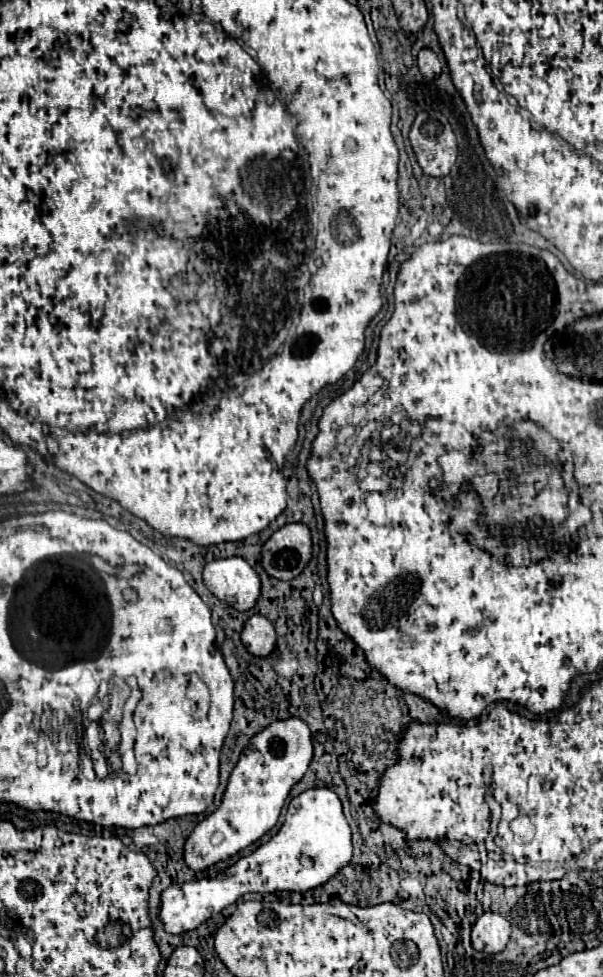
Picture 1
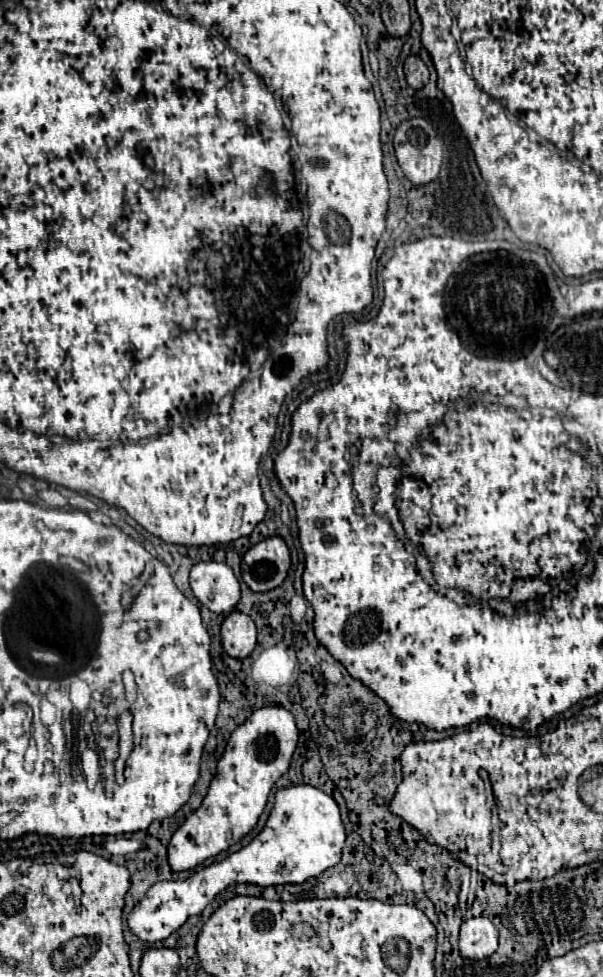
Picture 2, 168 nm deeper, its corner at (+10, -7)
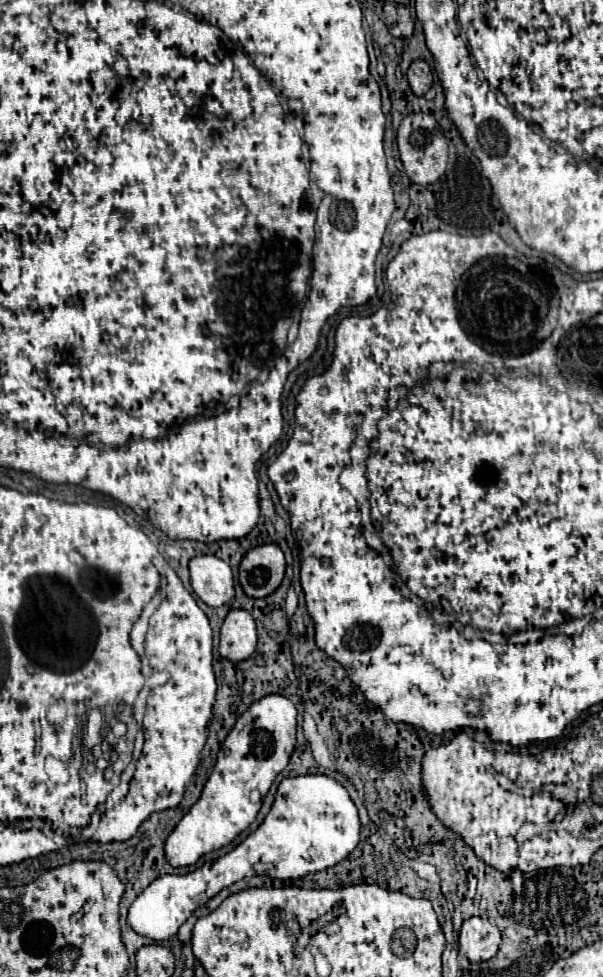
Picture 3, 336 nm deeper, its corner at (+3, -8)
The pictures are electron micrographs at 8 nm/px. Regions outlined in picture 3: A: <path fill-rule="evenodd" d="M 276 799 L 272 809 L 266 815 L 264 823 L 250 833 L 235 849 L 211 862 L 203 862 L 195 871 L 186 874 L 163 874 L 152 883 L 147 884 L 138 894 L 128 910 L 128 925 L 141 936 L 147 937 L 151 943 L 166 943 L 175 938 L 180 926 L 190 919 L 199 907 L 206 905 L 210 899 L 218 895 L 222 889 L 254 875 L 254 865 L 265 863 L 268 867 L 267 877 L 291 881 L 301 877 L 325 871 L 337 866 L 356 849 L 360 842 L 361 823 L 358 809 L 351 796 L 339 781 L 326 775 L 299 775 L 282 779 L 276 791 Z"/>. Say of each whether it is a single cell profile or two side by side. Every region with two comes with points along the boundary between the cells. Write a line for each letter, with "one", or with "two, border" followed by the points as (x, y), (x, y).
A: one

